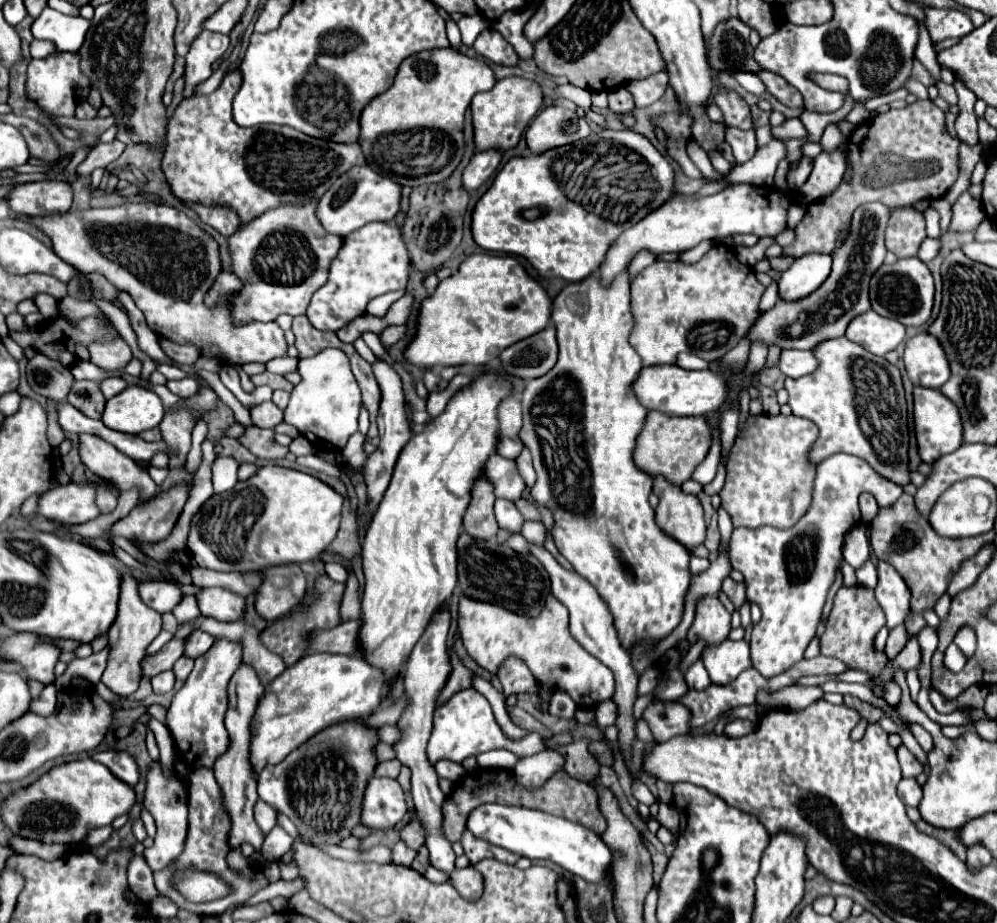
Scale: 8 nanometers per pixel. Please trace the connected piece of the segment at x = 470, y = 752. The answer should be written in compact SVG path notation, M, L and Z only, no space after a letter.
M476 689L458 691L456 695L452 695L446 703L442 703L434 711L434 729L432 729L432 737L428 741L428 749L426 749L428 761L432 765L440 759L462 763L466 757L476 757L480 753L494 751L494 749L512 749L512 753L518 759L522 759L522 757L530 757L530 755L544 751L546 745L544 745L544 739L536 733L532 733L520 741L506 739L492 715L492 707L490 707L488 699L482 693L478 693Z

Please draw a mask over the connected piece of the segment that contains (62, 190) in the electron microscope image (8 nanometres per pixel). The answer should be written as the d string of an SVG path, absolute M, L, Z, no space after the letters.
M66 181L22 183L8 195L8 203L16 215L24 217L66 213L72 205L72 189Z

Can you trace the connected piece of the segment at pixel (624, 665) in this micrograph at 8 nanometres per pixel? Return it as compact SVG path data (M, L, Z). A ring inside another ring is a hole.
M530 545L532 555L538 557L538 561L544 565L544 569L548 569L550 573L550 581L552 581L552 593L556 599L560 599L568 611L570 611L570 633L572 637L594 657L598 657L606 667L610 667L614 671L616 677L616 693L612 697L612 701L618 707L618 717L616 717L616 727L618 727L618 743L622 755L626 758L626 765L630 767L630 757L632 757L632 743L636 741L636 717L632 713L634 701L638 699L638 679L640 675L636 673L636 669L632 667L632 659L628 655L626 649L620 647L620 641L616 637L616 629L612 625L612 615L606 611L600 595L596 593L596 589L578 573L570 573L566 569L562 569L558 565L558 561L544 549L544 547L536 547Z

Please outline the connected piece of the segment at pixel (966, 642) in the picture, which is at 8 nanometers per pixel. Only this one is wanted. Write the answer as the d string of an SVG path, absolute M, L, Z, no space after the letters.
M962 627L962 629L958 629L954 643L960 647L960 651L966 655L966 659L970 659L974 649L976 649L976 635L970 627Z

